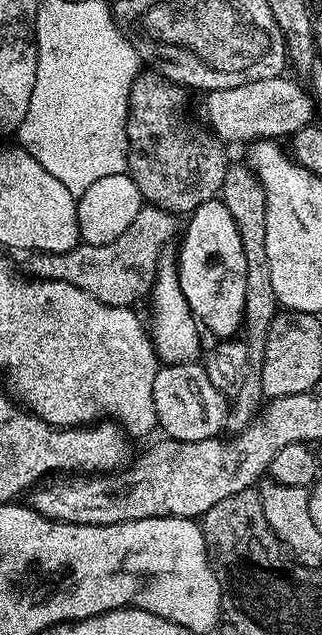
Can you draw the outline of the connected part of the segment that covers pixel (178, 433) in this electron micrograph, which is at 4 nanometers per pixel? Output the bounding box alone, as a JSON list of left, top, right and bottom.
[153,362,228,441]

